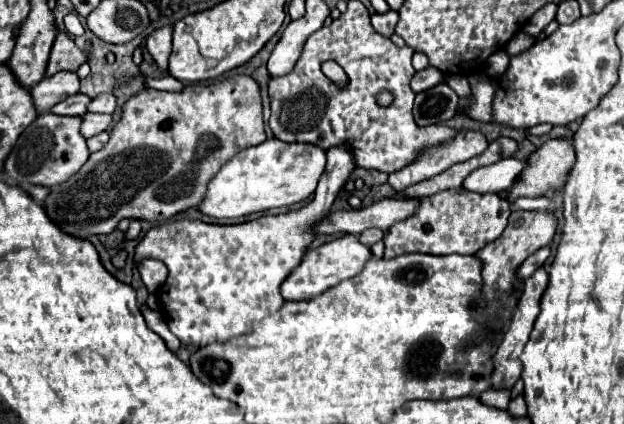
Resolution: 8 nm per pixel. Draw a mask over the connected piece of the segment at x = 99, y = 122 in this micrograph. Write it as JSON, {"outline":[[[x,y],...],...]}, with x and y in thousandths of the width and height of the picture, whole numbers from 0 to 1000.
{"outline":[[[141,267],[135,271],[131,285],[131,318],[135,323],[151,323],[160,309],[170,309],[179,295],[179,271],[170,267]]]}

